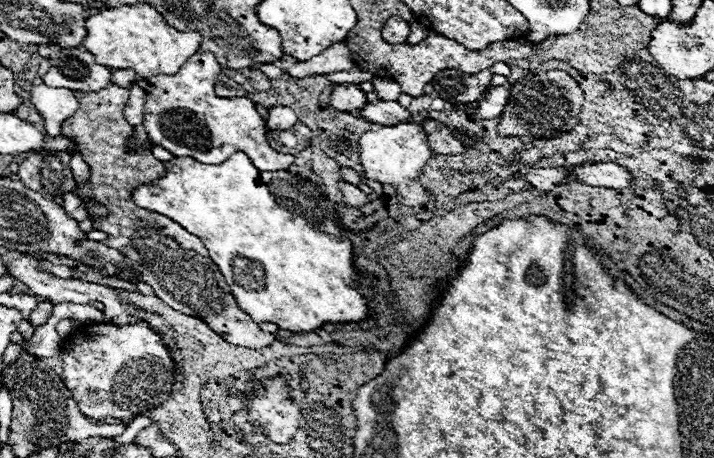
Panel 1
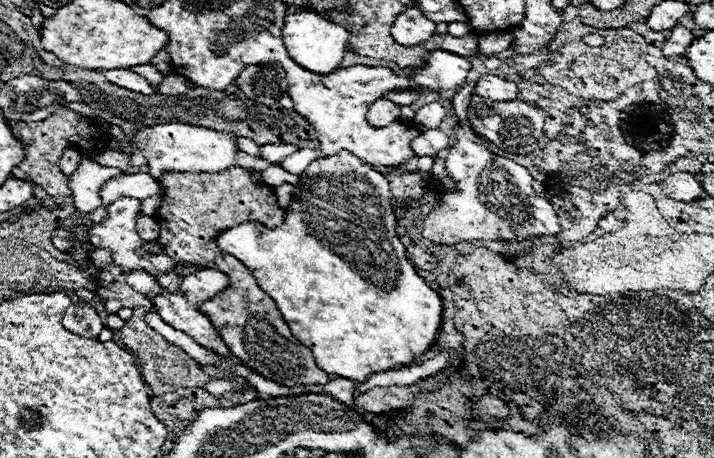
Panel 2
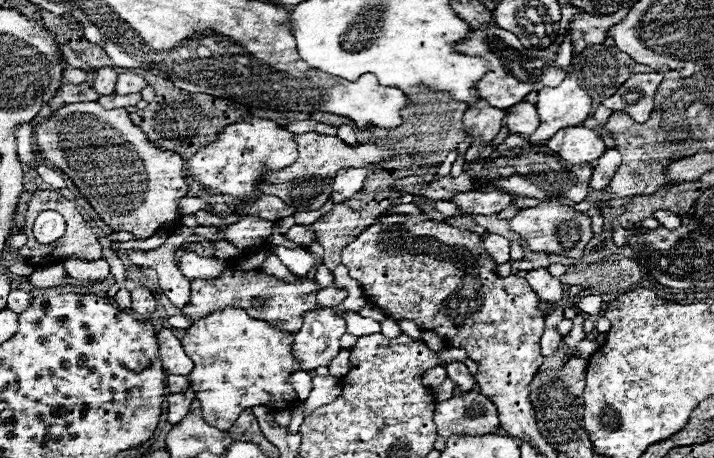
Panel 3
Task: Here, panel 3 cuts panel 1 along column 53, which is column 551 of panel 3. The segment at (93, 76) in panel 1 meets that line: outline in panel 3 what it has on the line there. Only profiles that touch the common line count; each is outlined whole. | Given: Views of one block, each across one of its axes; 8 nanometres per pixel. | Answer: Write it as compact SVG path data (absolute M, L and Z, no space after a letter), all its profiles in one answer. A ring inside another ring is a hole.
M482 24L480 28L470 28L468 36L454 46L460 54L484 58L490 66L488 72L476 82L480 98L486 98L494 108L510 108L516 102L522 102L526 94L538 90L538 86L558 86L566 78L566 70L554 68L556 54L550 50L528 50L524 48L514 34L498 28L496 24Z

